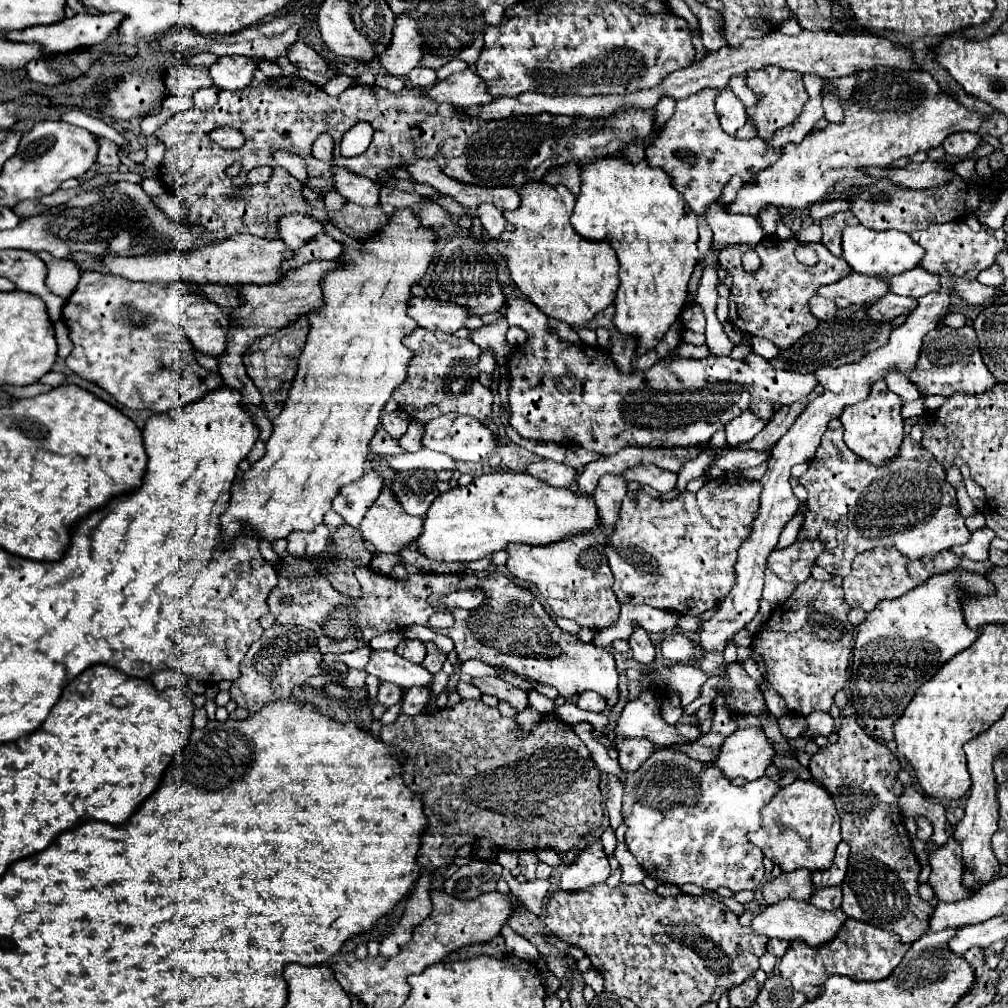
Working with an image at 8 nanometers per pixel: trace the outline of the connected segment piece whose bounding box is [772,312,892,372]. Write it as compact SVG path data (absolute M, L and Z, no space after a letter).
M848 312L848 316L836 316L832 322L822 322L816 332L808 332L804 338L800 338L794 346L780 350L776 358L772 358L774 368L792 370L792 372L814 372L818 368L836 368L840 364L850 364L866 356L870 350L876 350L888 342L888 336L892 332L892 326L886 322L872 322L866 318L858 318L854 312Z

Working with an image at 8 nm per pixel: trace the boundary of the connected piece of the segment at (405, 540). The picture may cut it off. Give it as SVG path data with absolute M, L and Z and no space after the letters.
M374 460L374 462L372 462L372 468L374 468L376 474L380 472L380 476L384 478L384 488L382 488L378 500L370 506L370 510L368 510L366 516L362 518L360 532L362 532L362 536L364 536L370 544L374 544L374 548L376 548L378 552L396 554L396 552L400 552L404 546L412 544L412 540L416 540L416 536L420 536L420 528L422 528L422 520L424 520L424 518L422 518L422 516L406 514L404 508L402 508L402 504L400 504L398 498L394 496L394 492L392 492L392 480L396 480L396 476L398 476L396 470L392 470L390 466L380 464L380 460Z

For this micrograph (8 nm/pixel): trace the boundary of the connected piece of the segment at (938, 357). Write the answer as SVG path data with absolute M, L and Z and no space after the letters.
M944 324L926 334L920 350L920 358L916 362L916 370L910 372L908 378L918 386L920 392L944 394L944 396L950 396L954 392L980 394L980 392L992 390L996 384L992 372L988 370L988 366L980 356L980 344L974 328L972 326L950 328Z

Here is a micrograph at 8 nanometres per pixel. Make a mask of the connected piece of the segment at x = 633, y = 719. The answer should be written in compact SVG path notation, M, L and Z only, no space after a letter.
M642 692L638 700L628 702L614 728L616 738L646 738L658 746L692 742L700 738L698 726L670 726L660 716L660 706L652 692Z

